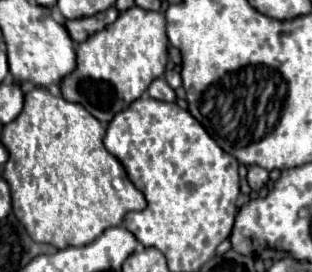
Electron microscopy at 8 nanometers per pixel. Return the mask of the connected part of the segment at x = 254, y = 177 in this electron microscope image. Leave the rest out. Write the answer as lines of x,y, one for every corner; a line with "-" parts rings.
252,165
250,169
248,169
248,185
250,185
250,189
252,191
260,191
266,183
268,183
268,171
266,169
262,169
262,167
256,167
256,165

